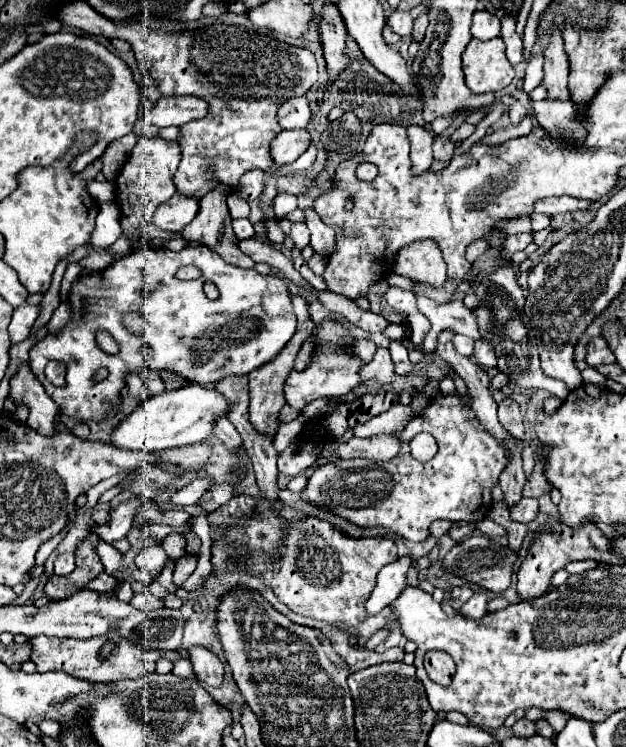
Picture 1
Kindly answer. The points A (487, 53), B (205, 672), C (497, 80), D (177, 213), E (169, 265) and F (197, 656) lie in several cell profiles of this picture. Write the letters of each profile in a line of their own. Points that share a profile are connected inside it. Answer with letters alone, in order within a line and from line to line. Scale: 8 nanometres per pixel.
A C
B F
D
E

